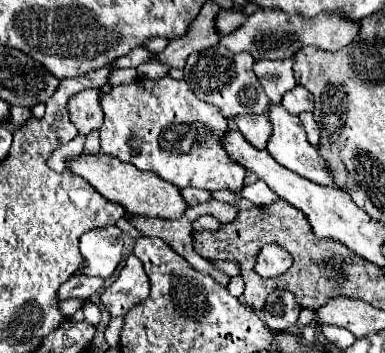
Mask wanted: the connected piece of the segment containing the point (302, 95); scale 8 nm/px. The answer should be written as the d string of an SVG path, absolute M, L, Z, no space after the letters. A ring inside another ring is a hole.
M296 87L292 91L286 91L282 97L282 105L292 113L292 115L300 115L304 111L312 111L314 109L314 101L312 101L312 93L306 87Z

